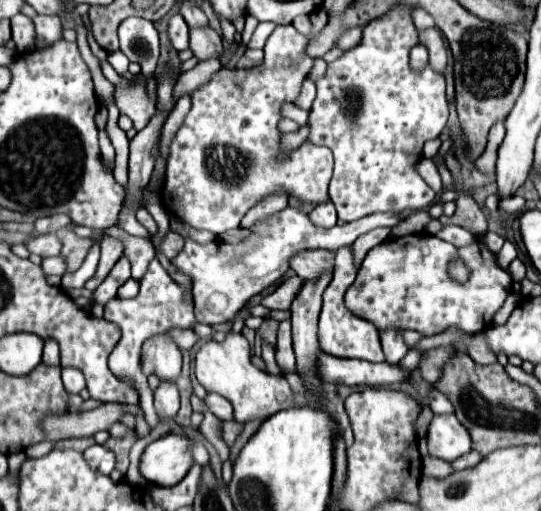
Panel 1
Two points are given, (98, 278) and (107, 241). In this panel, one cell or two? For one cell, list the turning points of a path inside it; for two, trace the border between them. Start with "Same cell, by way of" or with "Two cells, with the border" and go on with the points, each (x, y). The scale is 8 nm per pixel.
Same cell, by way of (99, 277)

